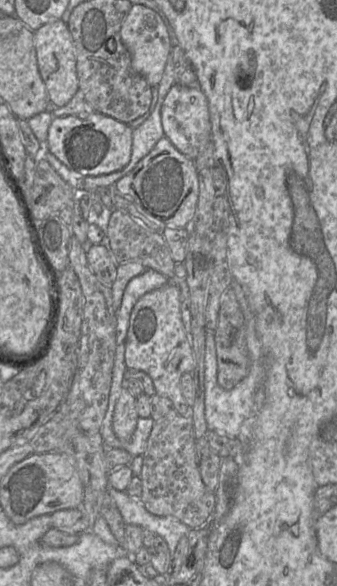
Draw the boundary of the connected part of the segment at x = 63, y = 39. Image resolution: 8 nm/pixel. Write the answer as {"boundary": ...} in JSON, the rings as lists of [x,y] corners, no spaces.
{"boundary":[[[52,20],[34,31],[34,45],[40,75],[45,83],[52,107],[66,105],[79,90],[76,52],[67,23]]]}

